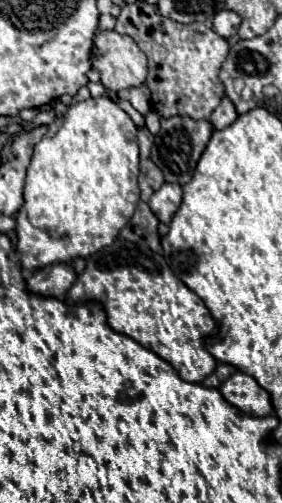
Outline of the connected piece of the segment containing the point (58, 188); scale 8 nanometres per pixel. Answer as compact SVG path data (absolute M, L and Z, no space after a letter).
M108 94L70 106L64 116L56 118L48 126L46 136L34 146L34 154L32 154L32 162L28 166L28 176L26 176L26 186L24 186L24 206L16 214L16 220L18 220L18 228L16 228L18 252L22 252L22 266L24 268L44 268L48 264L68 262L70 258L74 260L78 256L86 258L86 256L94 254L96 250L100 250L104 246L110 246L114 242L114 238L120 234L120 230L132 218L132 214L136 210L136 204L140 200L140 190L138 190L138 182L136 182L136 178L138 178L138 138L136 138L136 134L138 134L138 130L136 130L132 118Z

